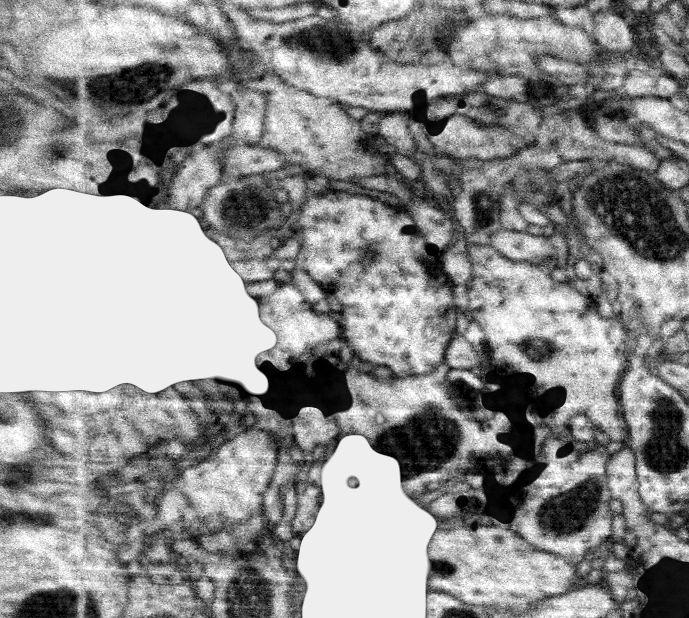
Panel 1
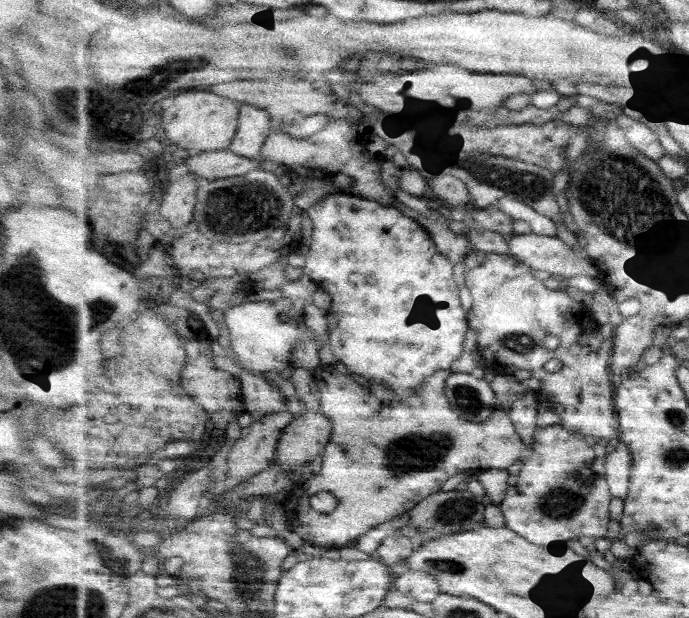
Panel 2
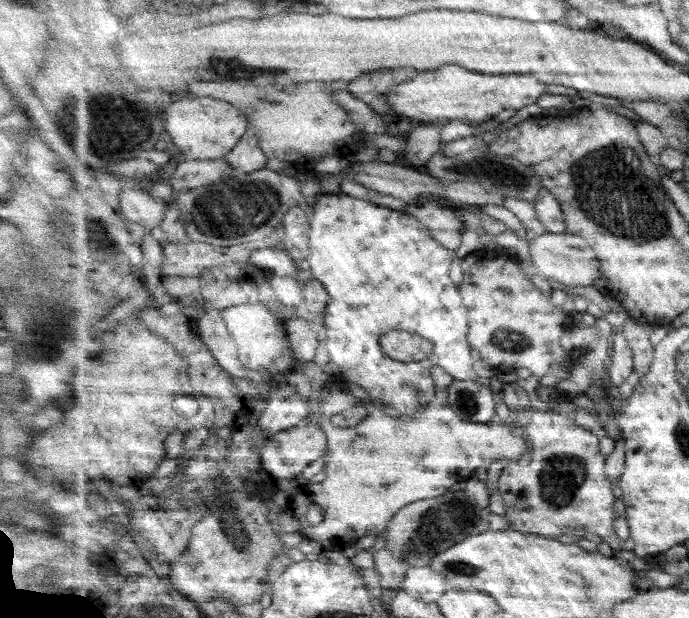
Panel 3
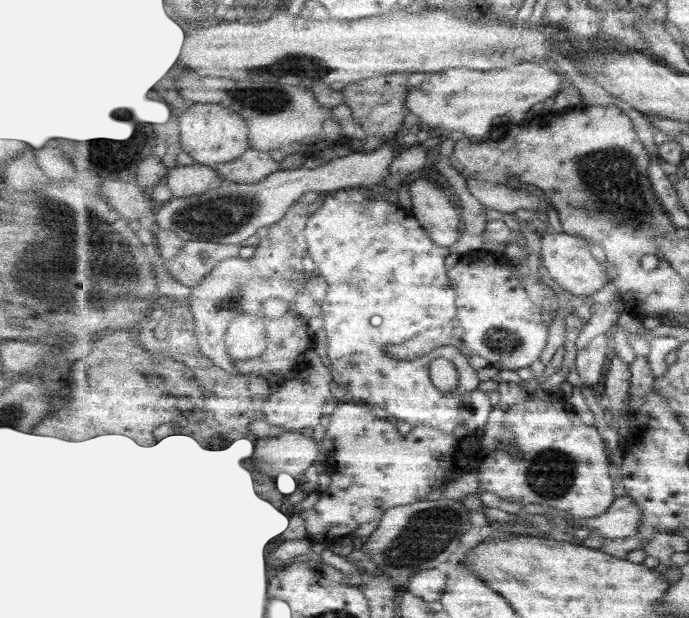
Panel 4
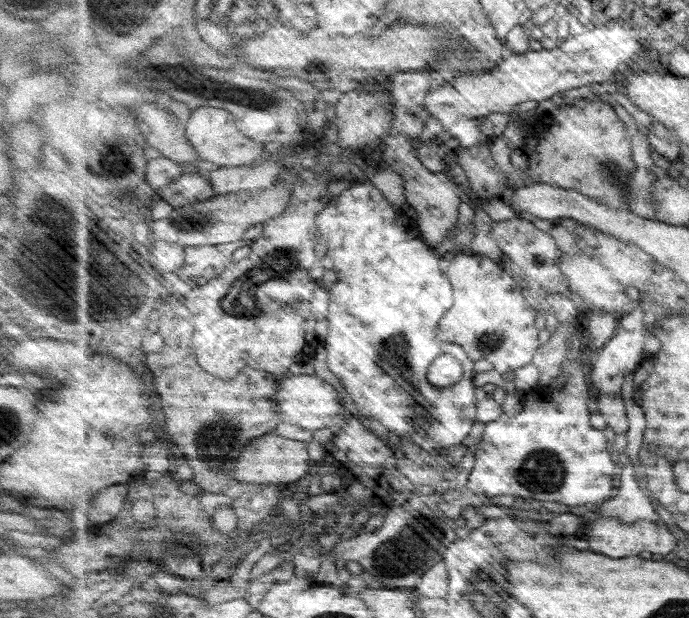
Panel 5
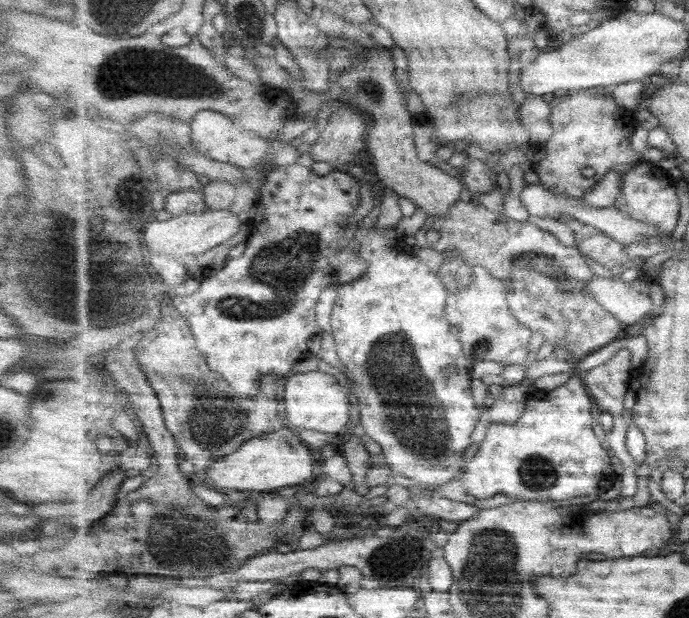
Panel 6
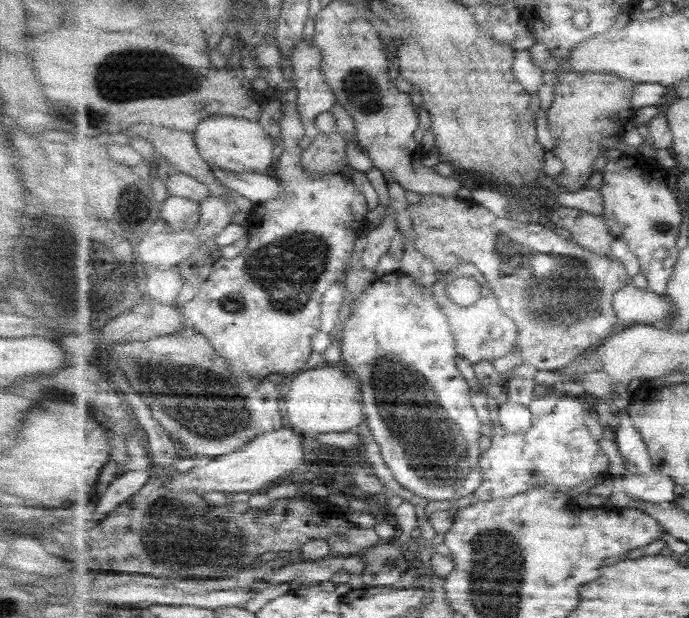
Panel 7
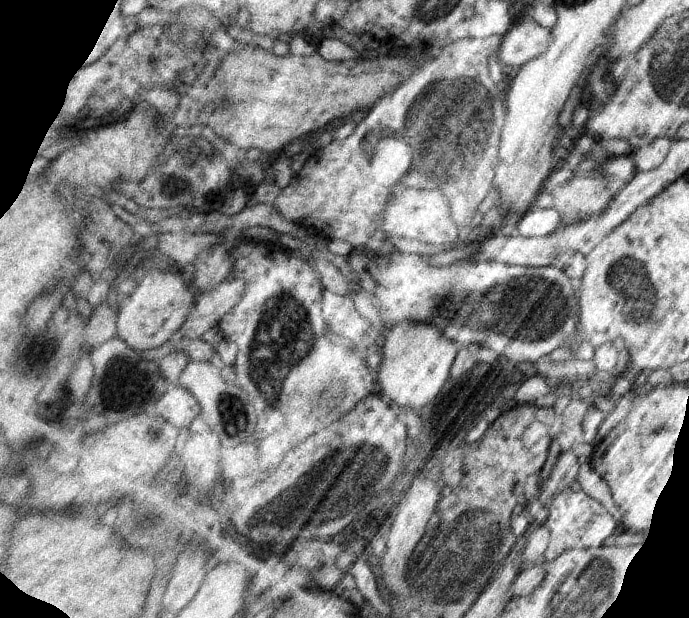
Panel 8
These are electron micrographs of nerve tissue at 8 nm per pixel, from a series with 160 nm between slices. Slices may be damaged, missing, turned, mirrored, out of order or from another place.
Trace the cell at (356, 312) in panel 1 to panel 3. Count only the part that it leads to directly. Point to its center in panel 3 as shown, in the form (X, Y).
(384, 272)

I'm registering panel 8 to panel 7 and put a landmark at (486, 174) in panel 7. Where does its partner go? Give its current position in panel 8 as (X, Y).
(308, 117)

